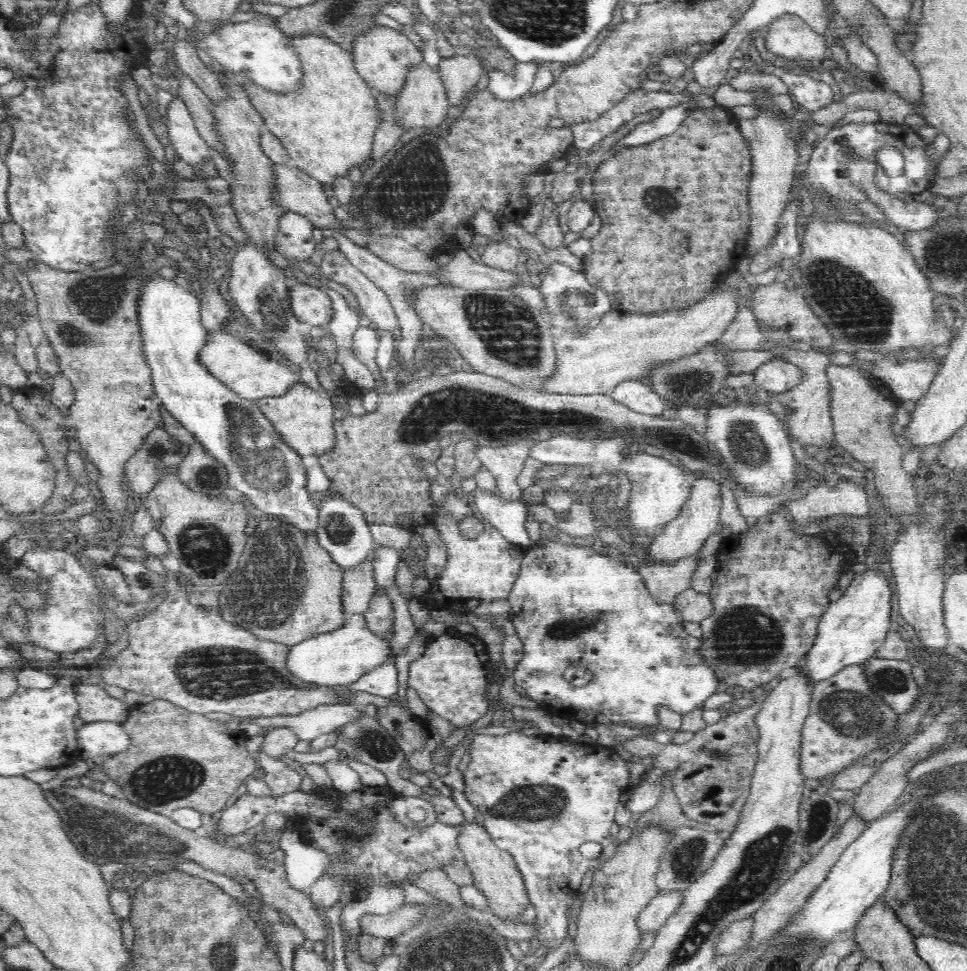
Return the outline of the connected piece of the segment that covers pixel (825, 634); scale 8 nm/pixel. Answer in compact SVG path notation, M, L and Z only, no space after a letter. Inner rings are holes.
M870 566L864 573L854 576L838 600L831 601L830 607L820 617L813 645L806 652L801 663L796 666L801 667L802 675L805 675L810 683L820 683L822 680L838 674L844 667L863 663L875 656L875 650L883 643L889 628L894 625L893 621L890 620L892 591L890 591L889 584L886 567Z

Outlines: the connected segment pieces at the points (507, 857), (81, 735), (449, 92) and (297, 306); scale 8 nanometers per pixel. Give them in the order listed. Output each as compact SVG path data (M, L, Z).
M460 824L462 834L458 838L459 848L464 855L464 862L468 871L474 876L474 884L486 897L489 910L501 918L516 922L516 918L526 910L530 904L529 896L526 895L525 880L523 880L521 870L517 868L514 857L494 845L488 832L480 824Z
M114 721L85 723L77 729L76 736L80 758L87 762L101 760L130 746L130 735L121 723Z
M471 52L466 56L456 54L453 57L442 58L437 71L445 88L447 102L458 106L464 96L478 84L484 68L481 66L481 60Z
M295 282L289 291L289 297L292 312L302 323L326 326L334 316L328 293L317 287Z

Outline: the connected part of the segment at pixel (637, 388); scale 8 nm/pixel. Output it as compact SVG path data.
M626 380L618 384L608 395L626 407L645 415L658 416L668 409L666 400L643 380Z

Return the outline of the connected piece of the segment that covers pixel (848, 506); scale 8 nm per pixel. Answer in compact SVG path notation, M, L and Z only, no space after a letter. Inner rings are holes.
M844 478L835 487L820 484L812 487L794 502L788 502L788 513L800 526L834 514L853 514L854 516L869 513L866 491L862 483Z

